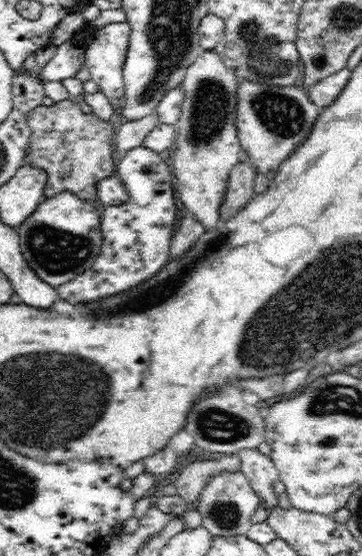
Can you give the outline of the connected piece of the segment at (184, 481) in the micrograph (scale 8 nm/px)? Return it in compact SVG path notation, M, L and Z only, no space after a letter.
M236 454L224 455L218 460L190 461L188 466L181 470L179 478L173 484L178 490L177 496L182 497L186 503L192 506L193 502L199 500L201 493L205 490L208 480L223 473L234 473L241 471L241 461Z

